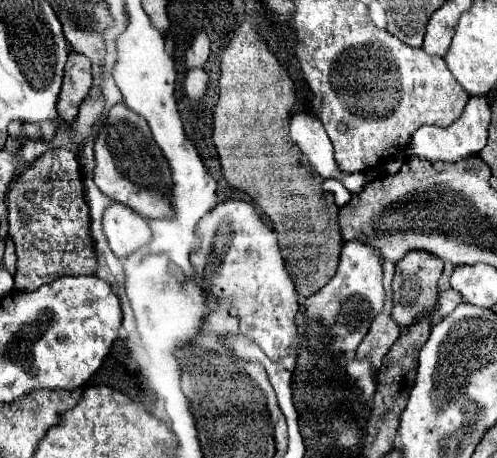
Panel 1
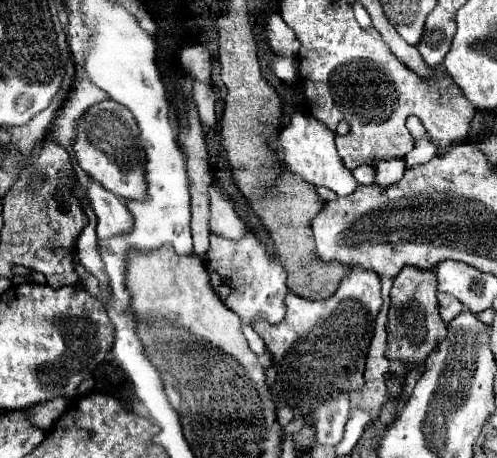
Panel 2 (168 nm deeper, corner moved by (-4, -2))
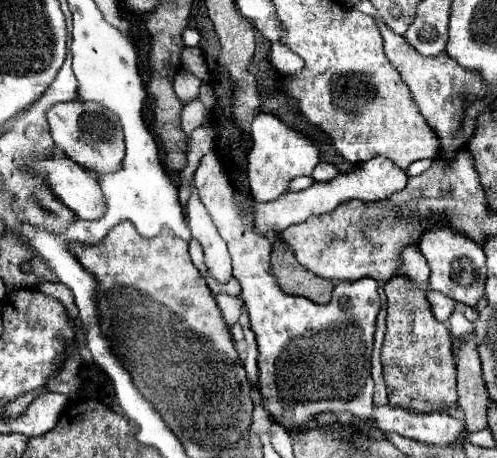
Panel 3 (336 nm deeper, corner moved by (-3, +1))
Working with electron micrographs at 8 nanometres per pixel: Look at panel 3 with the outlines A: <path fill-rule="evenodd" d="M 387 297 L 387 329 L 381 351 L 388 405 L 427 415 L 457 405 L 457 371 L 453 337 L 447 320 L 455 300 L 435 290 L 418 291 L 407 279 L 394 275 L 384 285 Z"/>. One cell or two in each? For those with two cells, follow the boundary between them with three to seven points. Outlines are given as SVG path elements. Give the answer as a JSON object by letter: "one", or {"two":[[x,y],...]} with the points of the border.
{"A":{"two":[[425,291],[429,310],[437,319],[446,323]]}}

